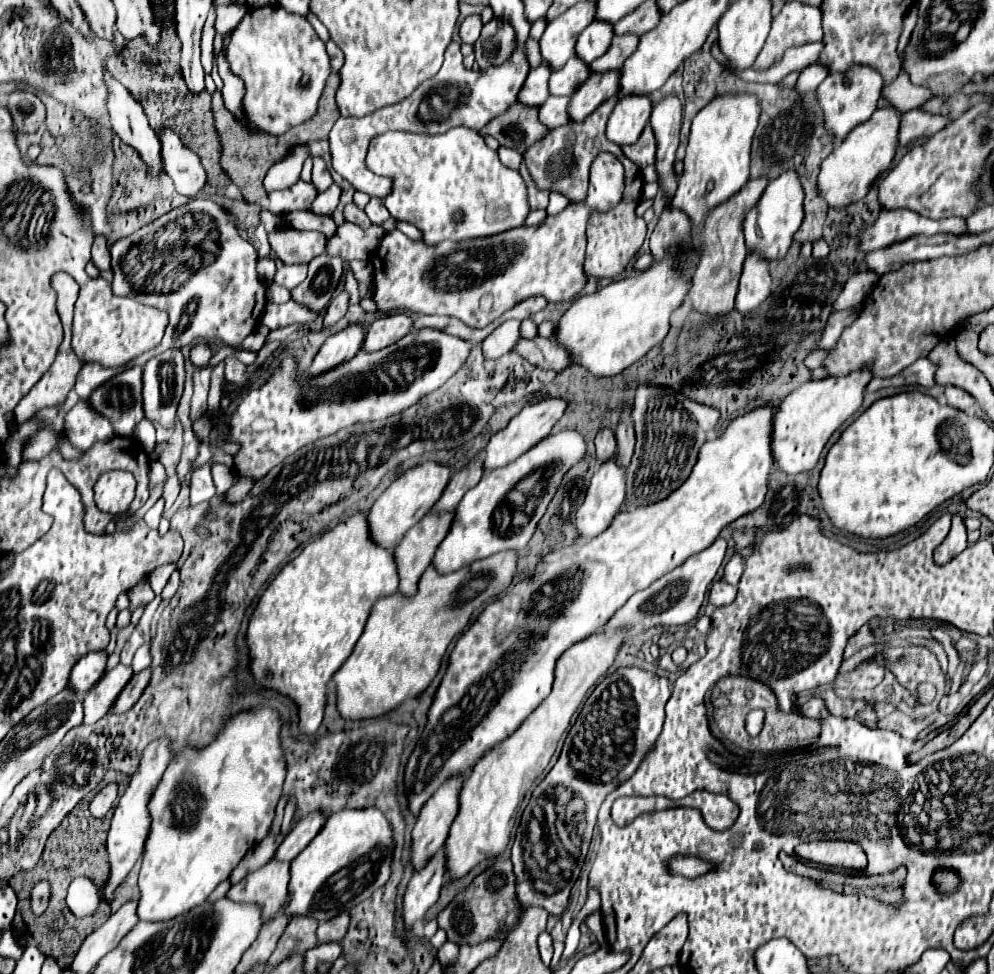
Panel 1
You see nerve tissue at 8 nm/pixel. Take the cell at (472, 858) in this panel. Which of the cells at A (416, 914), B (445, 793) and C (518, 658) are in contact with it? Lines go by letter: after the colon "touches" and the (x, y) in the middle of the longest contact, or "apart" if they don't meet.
A: touches (445, 865)
B: touches (456, 814)
C: touches (538, 704)

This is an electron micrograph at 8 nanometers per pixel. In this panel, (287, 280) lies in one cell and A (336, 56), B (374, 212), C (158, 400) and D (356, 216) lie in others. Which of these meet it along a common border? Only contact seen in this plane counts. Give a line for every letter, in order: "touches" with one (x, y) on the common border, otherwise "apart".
A: apart
B: apart
C: apart
D: apart

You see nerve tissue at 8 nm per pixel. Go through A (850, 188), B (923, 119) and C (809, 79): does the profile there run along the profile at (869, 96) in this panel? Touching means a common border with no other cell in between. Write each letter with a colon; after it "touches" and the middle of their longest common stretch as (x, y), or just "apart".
A: touches (857, 125)
B: apart
C: touches (820, 82)

